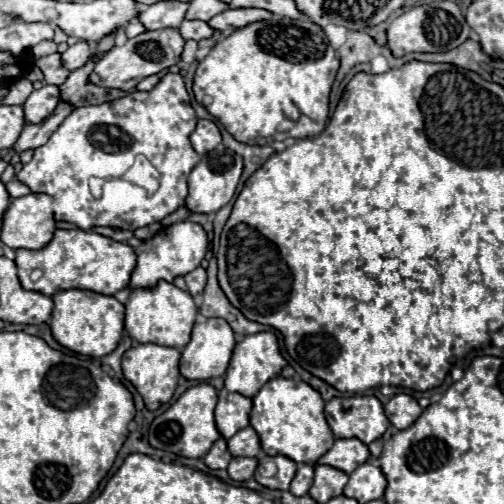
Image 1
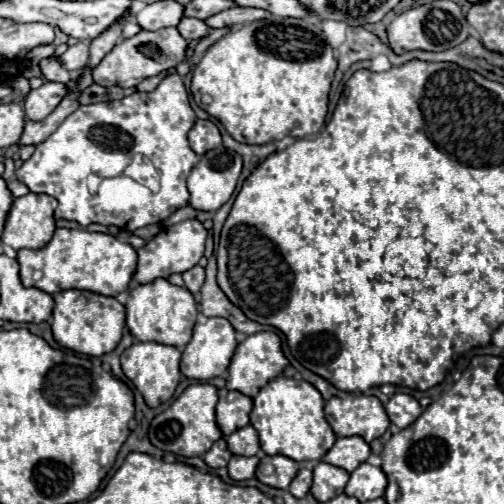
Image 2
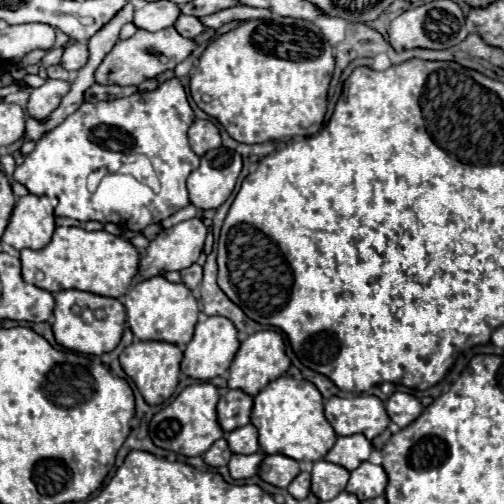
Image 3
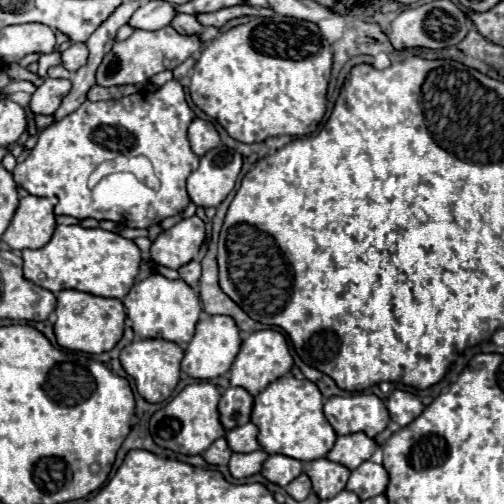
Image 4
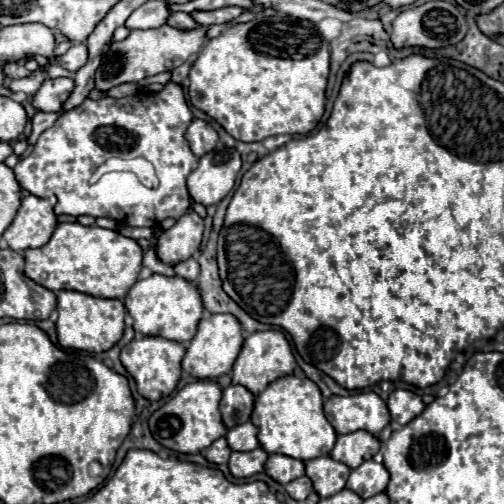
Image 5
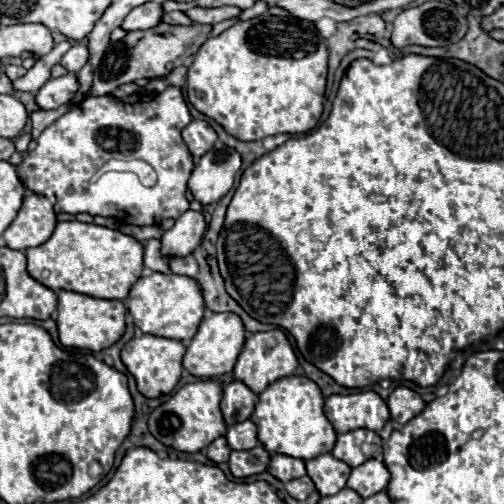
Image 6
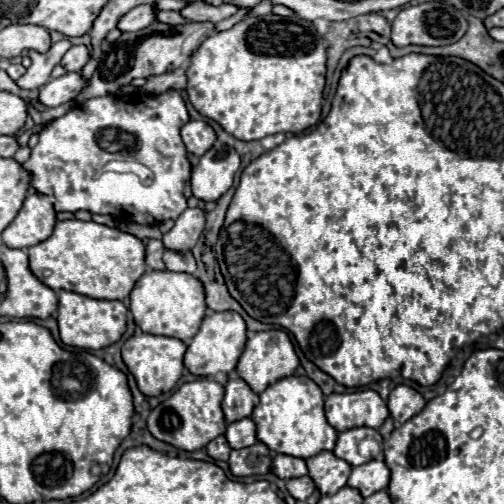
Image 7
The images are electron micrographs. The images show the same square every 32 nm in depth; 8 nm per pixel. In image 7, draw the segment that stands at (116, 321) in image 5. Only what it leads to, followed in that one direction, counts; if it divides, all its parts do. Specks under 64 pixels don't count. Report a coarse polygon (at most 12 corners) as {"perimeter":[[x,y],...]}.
{"perimeter":[[58,292],[60,338],[100,350],[126,332],[120,300]]}

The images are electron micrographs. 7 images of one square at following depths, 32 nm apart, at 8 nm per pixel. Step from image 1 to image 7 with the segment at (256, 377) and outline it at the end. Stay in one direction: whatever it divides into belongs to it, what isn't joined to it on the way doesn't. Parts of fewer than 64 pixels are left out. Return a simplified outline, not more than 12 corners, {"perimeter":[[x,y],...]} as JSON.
{"perimeter":[[284,330],[248,338],[236,372],[260,394],[300,360]]}

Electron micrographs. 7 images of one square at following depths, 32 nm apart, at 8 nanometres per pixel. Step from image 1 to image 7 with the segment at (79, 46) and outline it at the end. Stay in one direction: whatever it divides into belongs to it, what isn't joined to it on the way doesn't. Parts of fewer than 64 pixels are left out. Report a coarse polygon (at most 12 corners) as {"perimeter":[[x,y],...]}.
{"perimeter":[[72,46],[62,56],[68,72],[80,72],[90,60],[86,46]]}

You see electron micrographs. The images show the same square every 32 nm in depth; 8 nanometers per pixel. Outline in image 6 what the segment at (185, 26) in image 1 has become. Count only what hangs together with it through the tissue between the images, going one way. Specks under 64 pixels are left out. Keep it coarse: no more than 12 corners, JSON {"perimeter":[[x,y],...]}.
{"perimeter":[[166,12],[162,20],[166,24],[188,26],[192,20],[184,12]]}

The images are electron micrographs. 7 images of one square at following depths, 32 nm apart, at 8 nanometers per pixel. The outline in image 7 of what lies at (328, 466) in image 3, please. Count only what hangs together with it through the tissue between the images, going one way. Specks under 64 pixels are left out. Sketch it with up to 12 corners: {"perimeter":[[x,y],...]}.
{"perimeter":[[332,452],[306,460],[322,494],[346,486],[352,466]]}

